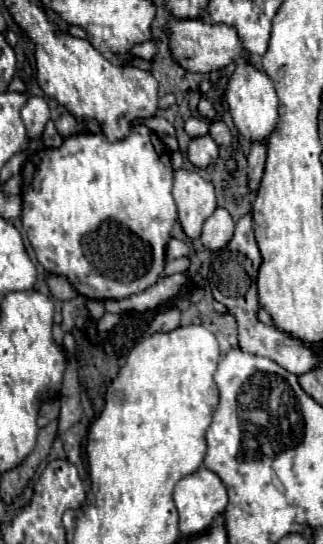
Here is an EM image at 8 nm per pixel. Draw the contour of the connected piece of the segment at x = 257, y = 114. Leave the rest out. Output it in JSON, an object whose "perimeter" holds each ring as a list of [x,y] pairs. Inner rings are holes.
{"perimeter":[[[248,62],[238,64],[232,78],[228,80],[224,98],[230,106],[234,126],[238,128],[242,138],[250,142],[266,142],[270,138],[270,134],[274,132],[278,124],[278,96],[276,96],[272,80],[266,76],[264,70],[258,70],[256,66]]]}

